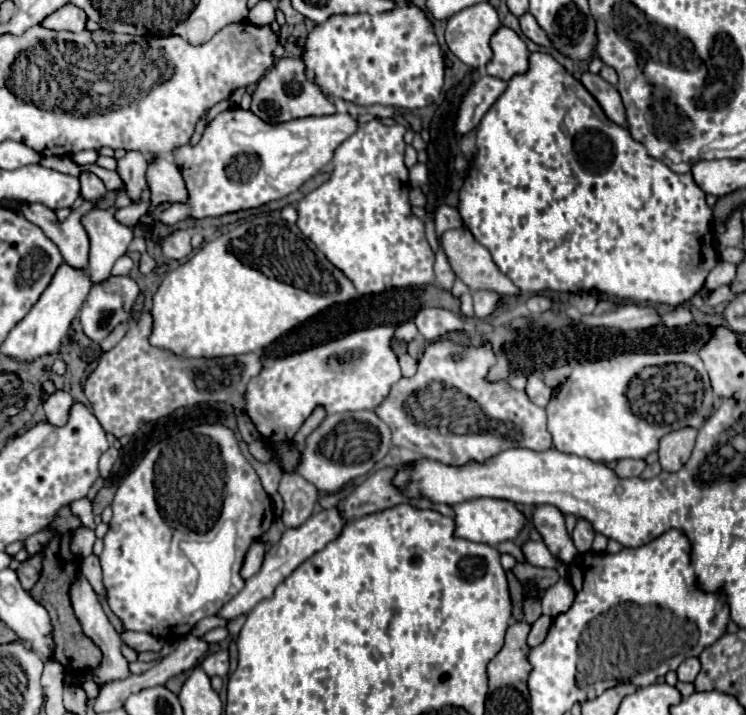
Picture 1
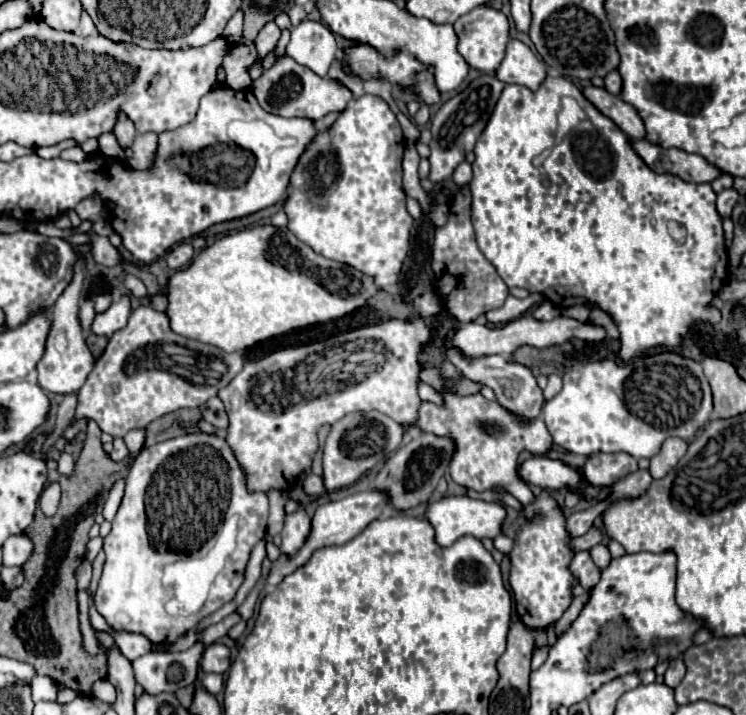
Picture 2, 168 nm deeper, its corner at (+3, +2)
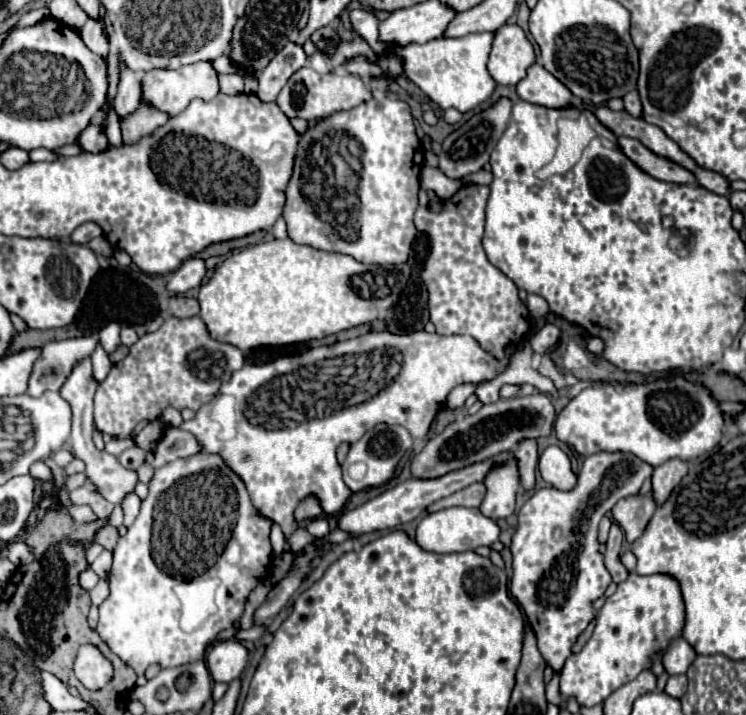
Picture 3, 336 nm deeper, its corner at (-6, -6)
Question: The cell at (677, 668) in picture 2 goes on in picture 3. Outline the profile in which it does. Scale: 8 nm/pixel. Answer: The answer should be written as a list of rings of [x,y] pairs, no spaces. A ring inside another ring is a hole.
[[[672,675],[666,683],[666,693],[672,697],[682,697],[686,693],[686,685],[688,685],[686,675]]]

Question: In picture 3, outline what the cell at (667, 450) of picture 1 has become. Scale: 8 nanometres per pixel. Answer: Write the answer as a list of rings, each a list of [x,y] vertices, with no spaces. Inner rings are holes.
[[[670,459],[664,465],[656,467],[652,473],[652,491],[654,491],[654,499],[656,503],[664,503],[672,489],[680,483],[680,479],[688,473],[688,463],[682,459]]]

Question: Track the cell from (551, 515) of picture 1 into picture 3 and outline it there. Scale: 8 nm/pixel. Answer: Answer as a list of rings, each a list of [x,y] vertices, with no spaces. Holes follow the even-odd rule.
[[[510,457],[506,463],[494,465],[486,475],[484,485],[486,485],[486,497],[480,505],[480,511],[494,521],[512,515],[516,491],[520,485],[518,461]]]

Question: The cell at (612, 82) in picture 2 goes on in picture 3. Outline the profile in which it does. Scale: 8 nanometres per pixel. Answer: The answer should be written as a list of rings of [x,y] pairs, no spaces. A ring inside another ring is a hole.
[[[630,91],[630,95],[624,95],[624,109],[634,115],[640,117],[642,115],[642,107],[640,107],[640,99],[638,99],[638,91]]]

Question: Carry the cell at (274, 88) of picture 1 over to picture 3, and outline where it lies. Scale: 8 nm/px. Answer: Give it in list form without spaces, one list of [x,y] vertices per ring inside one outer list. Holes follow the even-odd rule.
[[[302,67],[288,79],[284,89],[278,93],[276,105],[290,119],[302,117],[306,121],[320,121],[320,119],[330,117],[332,113],[348,111],[348,109],[352,109],[364,101],[370,101],[370,99],[372,99],[370,87],[356,75],[336,75],[336,73],[320,75],[312,67]],[[300,83],[304,85],[304,89],[300,89]]]

